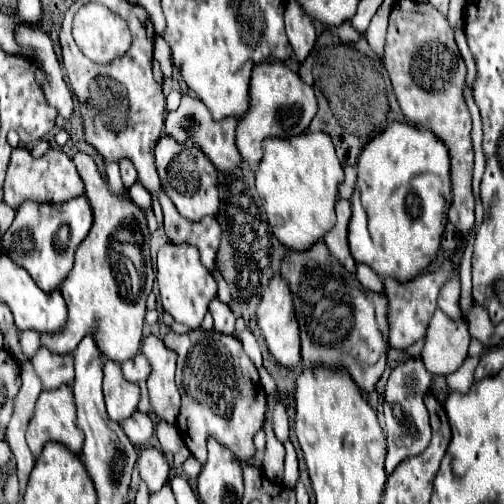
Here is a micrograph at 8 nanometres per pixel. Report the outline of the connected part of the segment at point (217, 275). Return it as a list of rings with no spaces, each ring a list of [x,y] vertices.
[[[215,268],[215,270],[211,270],[211,274],[213,274],[215,282],[217,282],[217,296],[219,296],[221,300],[225,300],[225,304],[229,304],[229,302],[231,302],[231,298],[229,298],[229,286],[227,286],[221,270]]]

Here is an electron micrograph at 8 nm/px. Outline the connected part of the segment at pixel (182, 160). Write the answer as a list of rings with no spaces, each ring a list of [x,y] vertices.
[[[163,136],[155,150],[155,166],[159,172],[163,192],[173,200],[177,210],[191,222],[199,222],[205,216],[215,216],[219,210],[219,192],[217,192],[217,170],[215,166],[199,152],[199,148],[187,148]]]

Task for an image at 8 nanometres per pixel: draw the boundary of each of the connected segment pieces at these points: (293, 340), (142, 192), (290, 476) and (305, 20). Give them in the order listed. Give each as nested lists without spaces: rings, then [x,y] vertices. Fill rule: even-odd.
[[[279,274],[273,276],[273,280],[263,292],[261,304],[257,308],[257,326],[267,340],[269,352],[281,366],[293,368],[301,362],[301,340],[299,340],[299,324],[295,320],[295,306],[293,306],[293,298],[287,288],[287,282]]]
[[[135,182],[129,188],[129,192],[131,192],[131,198],[135,200],[135,204],[139,204],[139,208],[143,208],[143,210],[151,208],[151,194],[149,194],[149,190],[141,182]]]
[[[285,442],[285,476],[283,476],[283,482],[291,488],[295,488],[297,480],[299,480],[299,460],[297,460],[297,454],[295,454],[295,448],[291,442]]]
[[[289,2],[285,8],[285,30],[287,30],[295,56],[299,58],[299,62],[303,62],[307,58],[307,54],[311,52],[317,34],[315,34],[311,18],[307,14],[303,14],[303,10],[297,2]]]

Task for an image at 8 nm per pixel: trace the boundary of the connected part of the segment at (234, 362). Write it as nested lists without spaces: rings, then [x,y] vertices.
[[[193,330],[189,334],[177,334],[177,332],[169,332],[165,336],[165,346],[169,350],[175,350],[179,354],[179,364],[177,364],[177,388],[181,394],[181,410],[177,416],[177,430],[181,434],[181,440],[185,442],[185,446],[191,450],[191,454],[205,464],[207,458],[207,448],[205,442],[209,436],[217,438],[219,444],[227,446],[239,460],[247,460],[255,454],[255,446],[253,446],[253,436],[259,432],[263,418],[265,418],[265,390],[261,386],[259,374],[255,364],[251,362],[251,358],[245,354],[241,342],[235,336],[227,336],[215,330]]]

